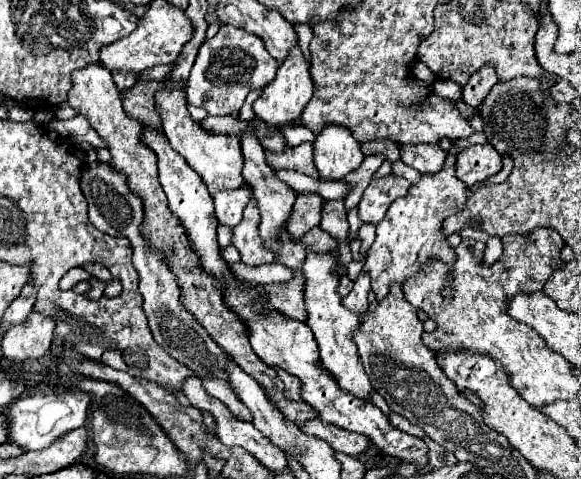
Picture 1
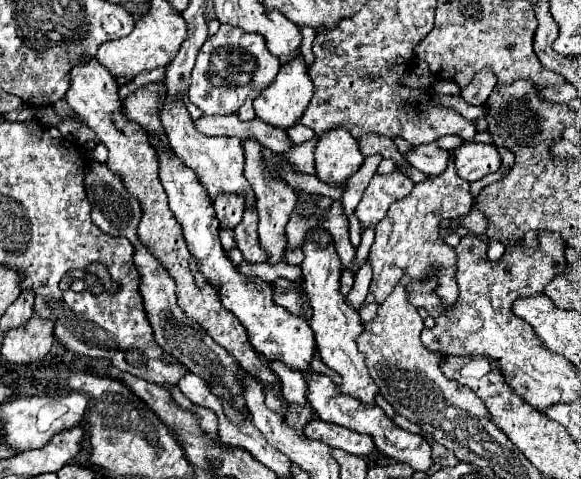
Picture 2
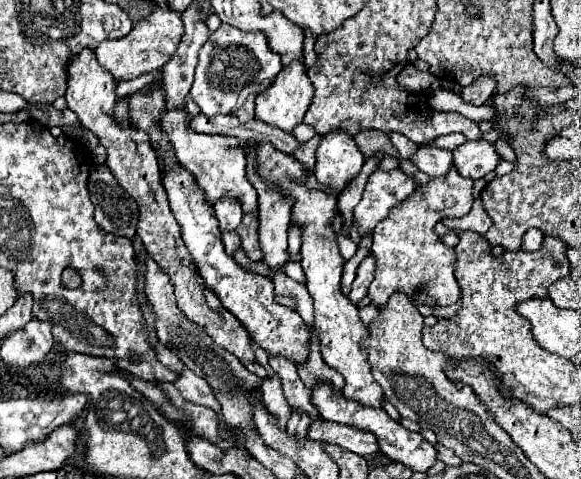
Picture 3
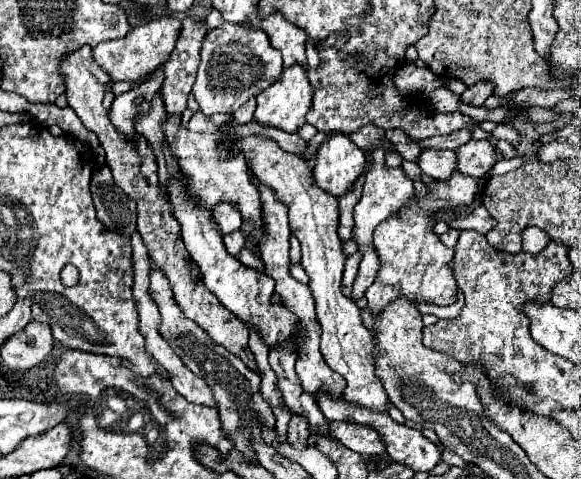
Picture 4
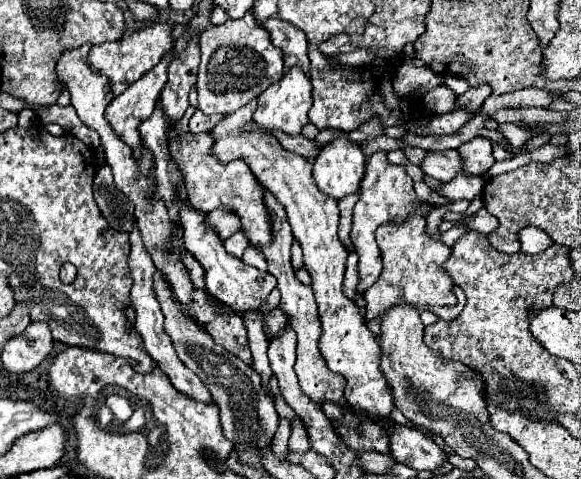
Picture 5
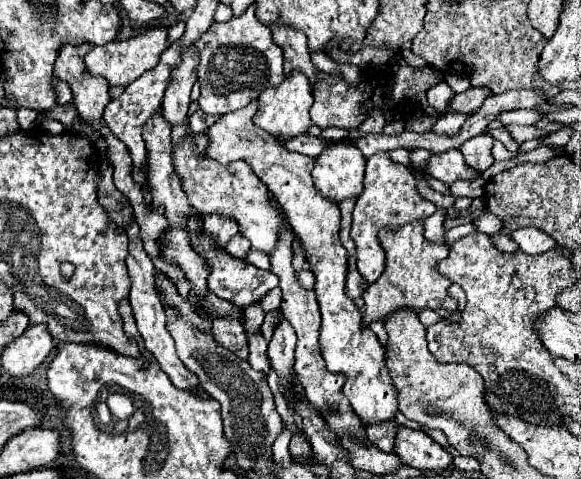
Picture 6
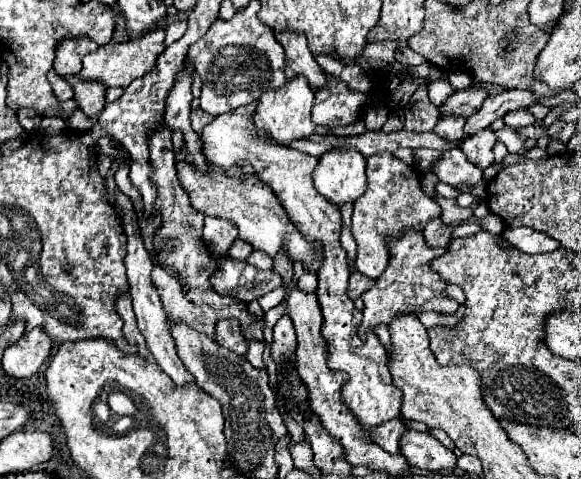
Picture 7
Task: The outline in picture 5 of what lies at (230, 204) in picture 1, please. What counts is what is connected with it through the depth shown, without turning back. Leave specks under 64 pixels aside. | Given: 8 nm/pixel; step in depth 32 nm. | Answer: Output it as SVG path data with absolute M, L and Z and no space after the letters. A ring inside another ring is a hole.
M214 210L206 216L206 224L220 236L220 240L224 242L226 238L230 238L234 232L240 230L240 220L236 214L230 214L228 210Z

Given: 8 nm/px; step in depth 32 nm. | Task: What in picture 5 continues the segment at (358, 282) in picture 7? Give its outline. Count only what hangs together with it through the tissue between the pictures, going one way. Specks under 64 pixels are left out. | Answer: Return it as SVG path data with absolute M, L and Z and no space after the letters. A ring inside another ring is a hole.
M352 252L348 256L346 276L344 276L344 294L350 296L352 300L358 298L358 290L356 290L356 286L358 286L358 266L356 264L358 264L358 256L356 256L356 252Z

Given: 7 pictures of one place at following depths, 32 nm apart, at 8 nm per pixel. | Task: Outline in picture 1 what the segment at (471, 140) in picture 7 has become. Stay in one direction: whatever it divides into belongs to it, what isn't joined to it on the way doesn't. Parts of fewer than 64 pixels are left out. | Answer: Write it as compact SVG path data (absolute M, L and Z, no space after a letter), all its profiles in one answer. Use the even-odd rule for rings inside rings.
M474 144L458 152L456 176L468 186L502 170L502 158L490 144Z

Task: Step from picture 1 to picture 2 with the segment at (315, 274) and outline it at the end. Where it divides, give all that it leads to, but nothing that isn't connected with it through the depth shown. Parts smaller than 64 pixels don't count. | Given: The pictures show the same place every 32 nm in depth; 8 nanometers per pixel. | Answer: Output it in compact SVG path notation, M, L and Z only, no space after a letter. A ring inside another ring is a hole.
M296 190L296 194L300 198L302 216L316 218L316 224L306 232L306 242L302 244L302 252L304 252L302 274L304 274L304 290L310 298L310 306L312 306L310 328L314 330L320 358L328 368L336 370L342 376L342 386L340 386L342 394L352 394L352 398L358 398L360 402L374 406L380 390L378 390L378 386L374 386L374 380L370 378L370 372L366 370L362 352L358 350L358 334L362 334L362 320L358 316L358 310L346 306L346 300L340 294L340 276L342 276L340 256L336 252L334 242L322 246L312 238L312 234L316 234L316 232L328 234L328 230L324 228L324 220L328 216L334 200L328 196L322 196L322 194L306 194L304 190Z

